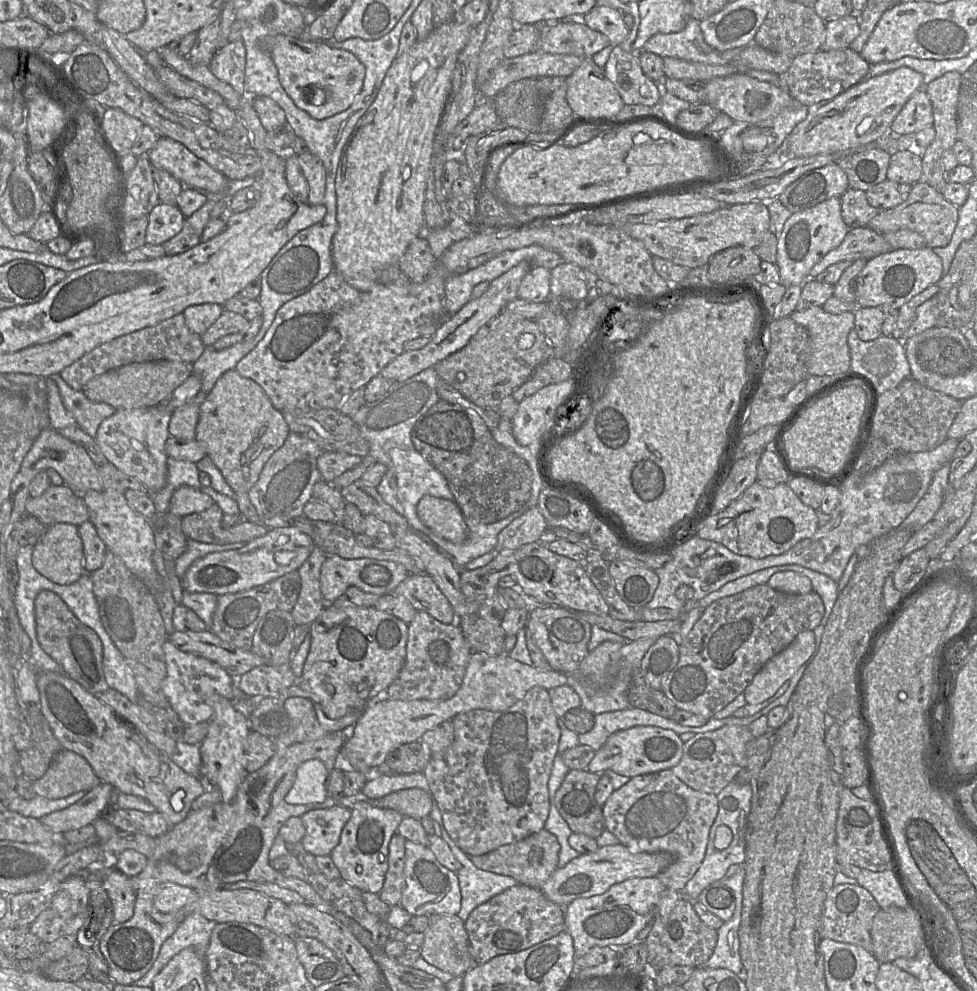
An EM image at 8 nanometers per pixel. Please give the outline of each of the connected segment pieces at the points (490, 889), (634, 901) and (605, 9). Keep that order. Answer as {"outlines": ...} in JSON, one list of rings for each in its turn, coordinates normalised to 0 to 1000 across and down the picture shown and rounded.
{"outlines":[[[[444,806],[440,824],[449,831],[451,845],[460,853],[464,863],[472,872],[472,876],[467,880],[472,900],[472,916],[468,923],[474,929],[480,925],[488,914],[530,892],[524,885],[496,879],[484,872],[481,867],[482,864],[472,859],[456,839],[451,818]]],[[[672,885],[645,886],[626,893],[619,901],[602,906],[592,906],[578,915],[578,938],[584,943],[588,954],[585,983],[593,983],[598,976],[598,965],[610,955],[643,955],[649,952],[653,941],[670,925],[677,901],[682,897]]],[[[609,5],[596,16],[596,21],[606,30],[620,35],[627,46],[635,45],[645,30],[638,22],[635,12],[622,6]]]]}

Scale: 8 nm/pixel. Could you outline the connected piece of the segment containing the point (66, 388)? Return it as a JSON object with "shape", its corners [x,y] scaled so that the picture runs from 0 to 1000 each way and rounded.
{"shape":[[[54,377],[51,381],[59,391],[67,413],[87,437],[97,442],[102,427],[116,419],[119,413],[112,408],[91,404],[83,394],[72,391],[61,377]]]}

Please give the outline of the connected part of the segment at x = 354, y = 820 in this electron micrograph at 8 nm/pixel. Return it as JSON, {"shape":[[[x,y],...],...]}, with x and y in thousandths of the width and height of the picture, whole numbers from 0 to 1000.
{"shape":[[[376,807],[361,808],[359,824],[350,837],[347,851],[337,863],[349,886],[369,899],[388,902],[397,878],[398,850],[412,824],[404,817],[382,813]]]}

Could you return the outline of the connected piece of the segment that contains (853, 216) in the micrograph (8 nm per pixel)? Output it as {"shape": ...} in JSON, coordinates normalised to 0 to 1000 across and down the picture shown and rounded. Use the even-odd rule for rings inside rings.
{"shape":[[[870,190],[861,199],[861,216],[869,230],[885,229],[900,211],[889,206],[886,194]]]}

